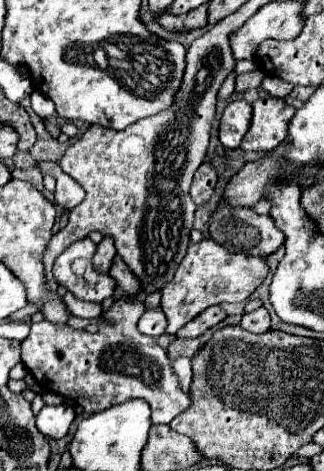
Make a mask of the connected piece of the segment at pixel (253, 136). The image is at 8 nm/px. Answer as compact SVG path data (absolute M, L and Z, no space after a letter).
M282 98L256 100L252 108L254 118L250 130L242 138L240 148L244 152L268 152L286 140L294 108L288 106Z

